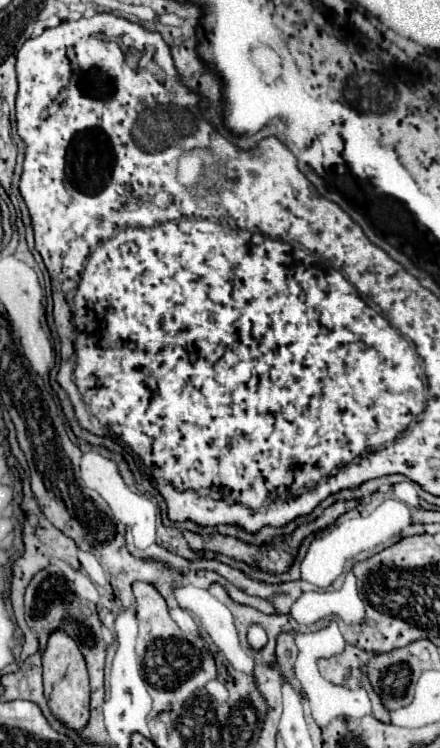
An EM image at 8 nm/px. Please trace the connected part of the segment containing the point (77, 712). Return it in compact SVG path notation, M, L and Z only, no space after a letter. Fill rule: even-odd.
M56 630L50 640L48 648L42 654L44 664L44 696L52 714L70 730L80 732L90 718L90 686L88 686L88 672L84 656L80 654L76 642L66 636L62 630Z

